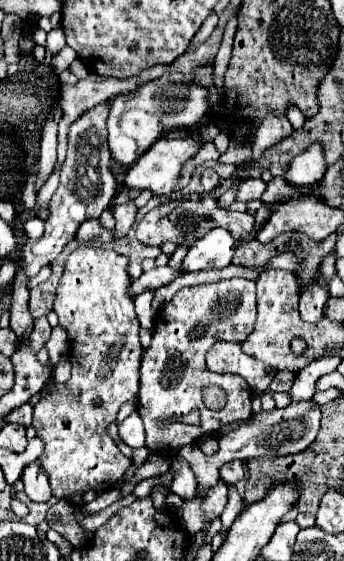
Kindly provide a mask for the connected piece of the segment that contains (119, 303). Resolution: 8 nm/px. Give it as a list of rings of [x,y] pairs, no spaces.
[[[80,245],[78,249],[74,249],[68,259],[66,259],[66,265],[64,265],[64,273],[62,273],[62,279],[60,279],[60,285],[58,285],[58,291],[56,291],[56,301],[54,301],[54,311],[58,313],[58,319],[60,319],[60,327],[64,327],[68,331],[68,337],[70,337],[70,363],[72,363],[72,375],[70,379],[60,385],[60,383],[50,383],[46,387],[42,387],[40,391],[40,401],[34,405],[34,417],[32,417],[32,427],[36,429],[38,437],[44,441],[44,451],[42,455],[38,457],[40,461],[40,467],[46,471],[48,479],[50,479],[50,487],[52,487],[52,495],[54,497],[60,497],[60,499],[66,499],[74,505],[86,505],[90,501],[94,501],[98,495],[102,495],[104,491],[112,489],[118,479],[124,475],[124,471],[132,465],[132,461],[118,449],[118,445],[110,439],[108,435],[108,425],[116,421],[116,415],[120,411],[120,405],[126,403],[128,399],[134,399],[136,393],[138,393],[138,379],[140,379],[140,359],[142,359],[142,345],[140,345],[140,337],[138,337],[138,331],[140,331],[140,323],[138,323],[138,317],[134,313],[134,295],[130,295],[130,283],[132,283],[132,277],[128,275],[128,263],[130,263],[130,257],[126,255],[120,255],[116,253],[114,249],[100,249],[100,247],[92,247],[92,245]]]

